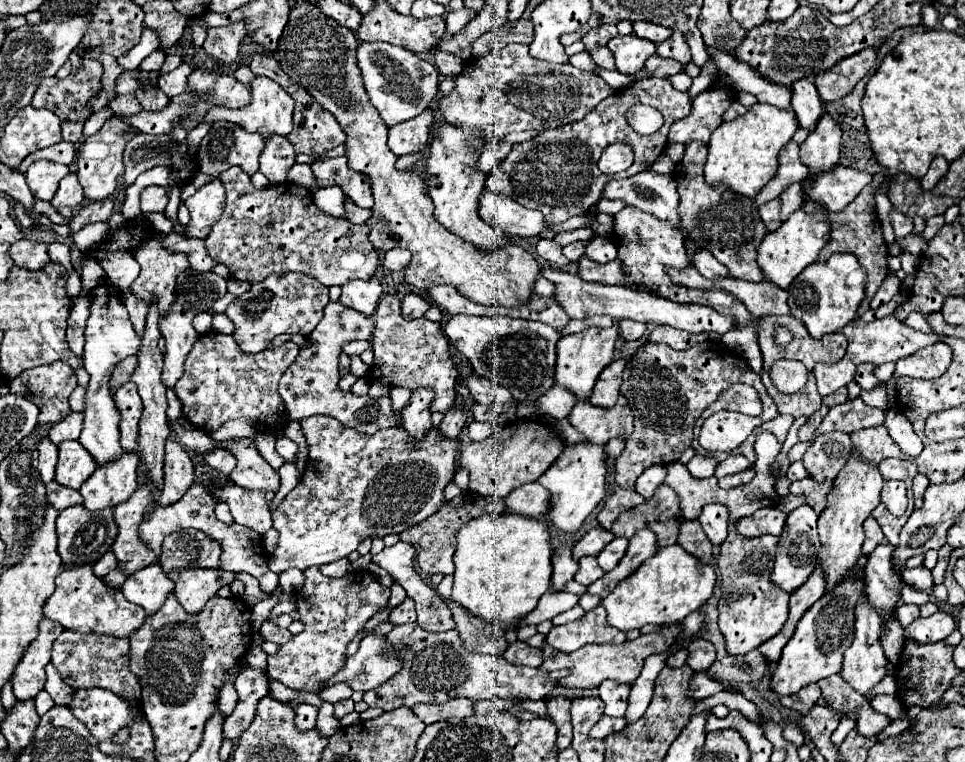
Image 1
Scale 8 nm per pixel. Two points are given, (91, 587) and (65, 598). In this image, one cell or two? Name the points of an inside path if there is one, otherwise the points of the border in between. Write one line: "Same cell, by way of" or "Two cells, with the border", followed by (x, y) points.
Same cell, by way of (77, 596)

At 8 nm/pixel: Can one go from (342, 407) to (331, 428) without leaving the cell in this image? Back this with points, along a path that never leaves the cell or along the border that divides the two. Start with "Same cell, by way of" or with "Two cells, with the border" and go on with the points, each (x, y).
Two cells, with the border (299, 422), (300, 419), (307, 419), (316, 415), (330, 416), (338, 419), (344, 427), (355, 429), (366, 435), (373, 435), (382, 429), (396, 426)

